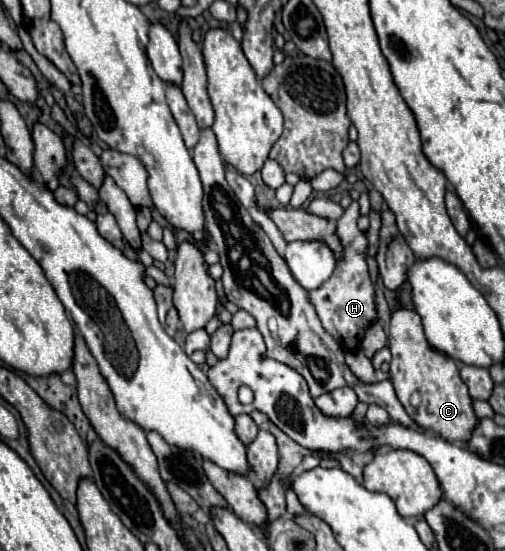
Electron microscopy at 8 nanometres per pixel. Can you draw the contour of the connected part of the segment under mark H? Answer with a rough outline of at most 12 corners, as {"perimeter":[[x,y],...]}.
{"perimeter":[[359,202],[337,220],[343,262],[309,292],[323,328],[347,350],[375,320]]}

